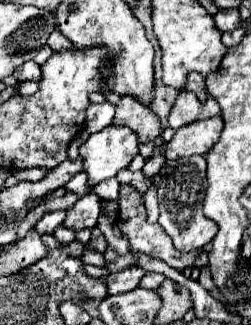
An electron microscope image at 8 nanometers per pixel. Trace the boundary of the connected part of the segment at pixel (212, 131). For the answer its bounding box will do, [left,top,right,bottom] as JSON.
[164,117,224,159]

